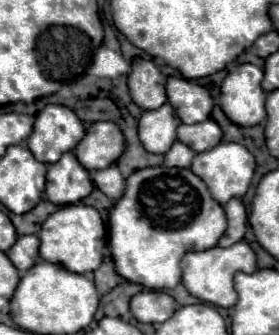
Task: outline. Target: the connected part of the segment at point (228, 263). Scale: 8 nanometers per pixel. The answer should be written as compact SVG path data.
M238 241L228 249L222 247L212 247L206 251L190 251L182 257L182 285L186 291L194 297L198 297L204 303L212 303L216 307L234 307L236 303L236 289L232 283L232 277L236 271L256 271L256 255L250 249L246 241Z

